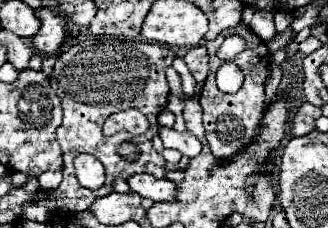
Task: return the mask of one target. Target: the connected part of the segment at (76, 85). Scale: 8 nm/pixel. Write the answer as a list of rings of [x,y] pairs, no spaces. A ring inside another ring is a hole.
[[[107,38],[101,42],[81,42],[57,56],[55,68],[49,76],[55,94],[61,98],[63,124],[57,128],[57,142],[63,148],[63,180],[55,190],[57,208],[63,212],[81,212],[95,202],[95,198],[111,194],[111,182],[115,178],[127,180],[137,172],[147,172],[155,178],[165,178],[165,158],[155,152],[151,138],[157,134],[157,116],[167,106],[169,86],[165,70],[171,66],[175,54],[171,48],[149,42],[131,42]],[[111,108],[137,108],[149,120],[149,130],[141,136],[131,138],[139,148],[139,158],[127,162],[117,154],[117,146],[127,140],[127,134],[103,136],[103,122],[111,116]],[[77,154],[91,154],[105,166],[105,184],[99,190],[87,190],[77,182],[73,160]]]

